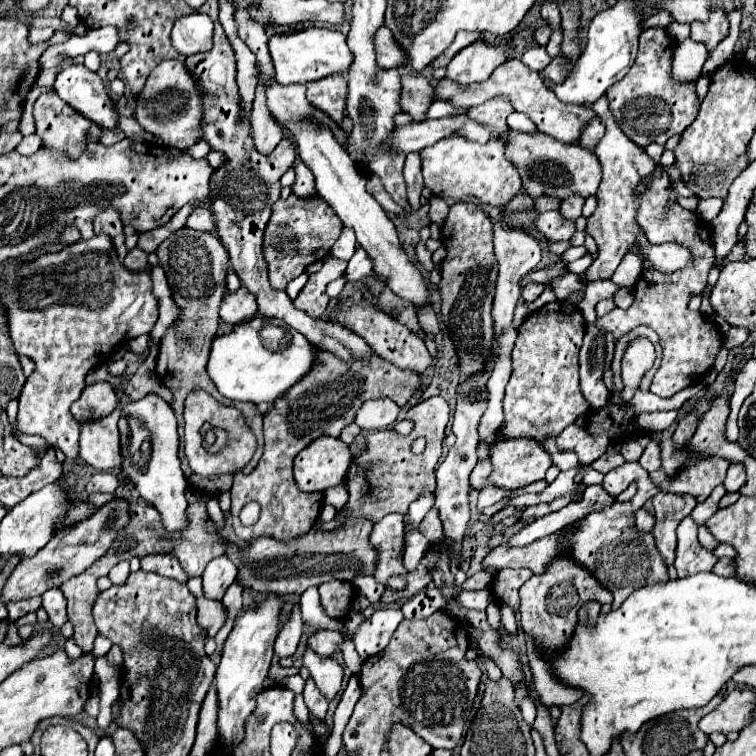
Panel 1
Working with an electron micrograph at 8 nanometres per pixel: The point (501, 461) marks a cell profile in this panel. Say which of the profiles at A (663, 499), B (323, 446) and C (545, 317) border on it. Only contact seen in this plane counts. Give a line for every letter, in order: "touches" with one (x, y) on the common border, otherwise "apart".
A: apart
B: apart
C: touches (520, 437)

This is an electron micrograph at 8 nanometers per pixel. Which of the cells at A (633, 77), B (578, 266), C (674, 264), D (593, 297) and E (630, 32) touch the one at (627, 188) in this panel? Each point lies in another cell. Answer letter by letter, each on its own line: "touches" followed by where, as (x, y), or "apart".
A: touches (618, 125)
B: touches (590, 265)
C: touches (638, 239)
D: touches (598, 279)
E: touches (596, 100)

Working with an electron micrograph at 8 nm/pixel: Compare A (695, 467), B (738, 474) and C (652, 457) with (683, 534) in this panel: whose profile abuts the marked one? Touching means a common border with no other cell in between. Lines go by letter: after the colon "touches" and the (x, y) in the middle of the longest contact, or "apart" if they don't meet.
A: apart
B: apart
C: apart

